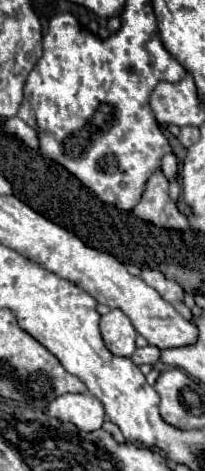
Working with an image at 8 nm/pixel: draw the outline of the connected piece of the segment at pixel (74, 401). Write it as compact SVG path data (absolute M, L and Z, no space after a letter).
M65 393L49 403L47 413L59 421L77 425L81 431L95 431L105 421L101 401L89 393Z

